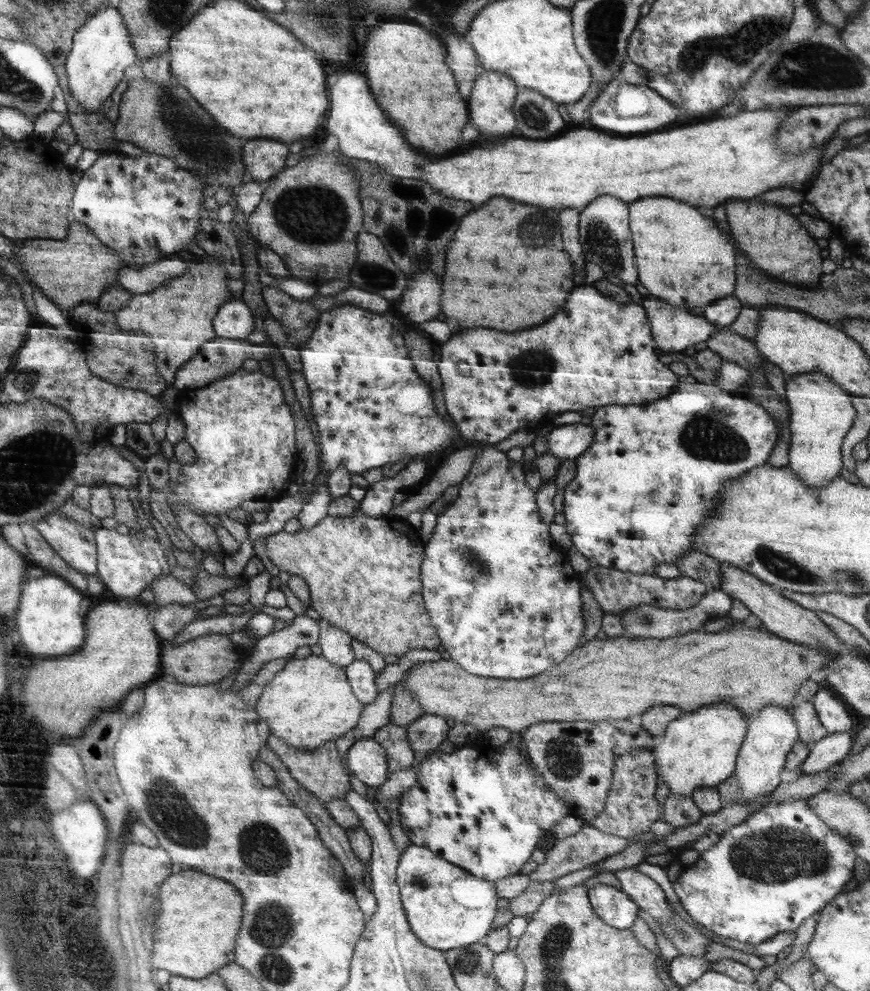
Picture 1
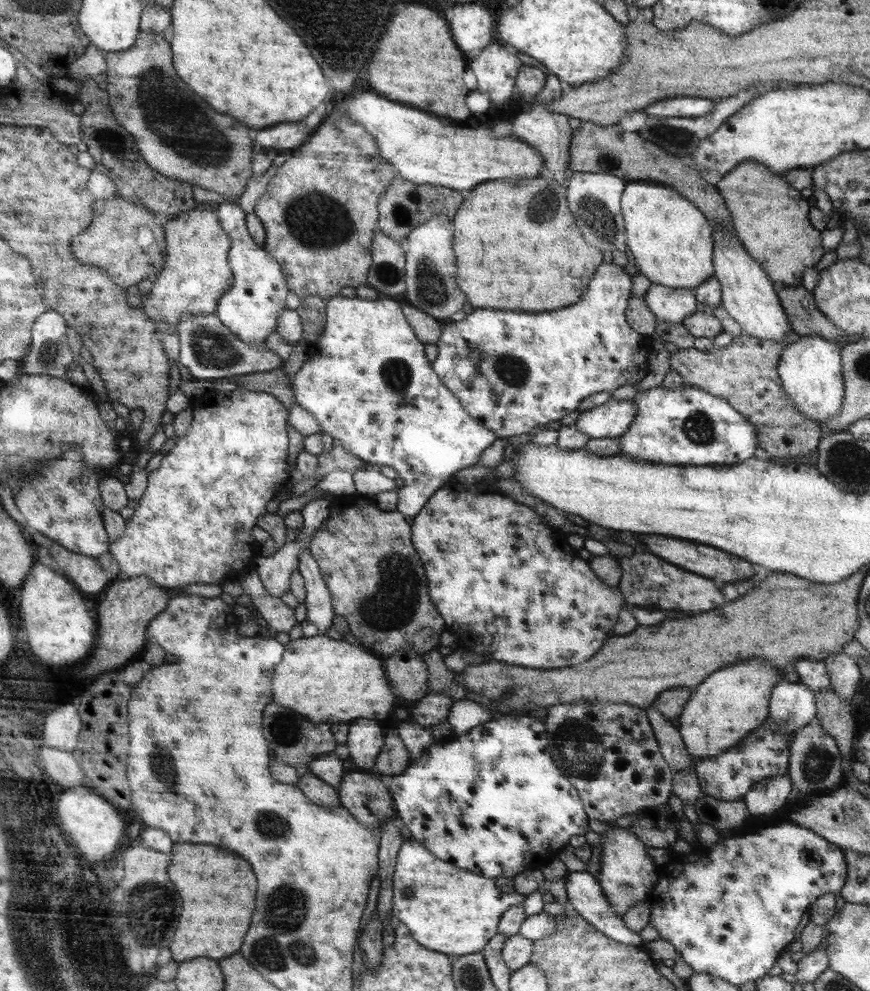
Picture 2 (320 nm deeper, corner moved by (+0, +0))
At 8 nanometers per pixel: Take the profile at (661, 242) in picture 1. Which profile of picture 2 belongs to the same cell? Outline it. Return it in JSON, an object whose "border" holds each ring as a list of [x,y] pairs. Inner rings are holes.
{"border":[[[628,181],[621,196],[621,213],[625,220],[626,244],[634,256],[640,273],[652,283],[675,289],[696,289],[701,282],[716,276],[714,265],[713,225],[709,217],[685,195],[665,183]]]}

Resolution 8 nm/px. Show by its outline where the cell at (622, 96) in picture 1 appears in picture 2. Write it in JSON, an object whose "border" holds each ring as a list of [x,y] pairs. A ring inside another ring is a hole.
{"border":[[[702,97],[665,98],[644,109],[647,115],[655,117],[698,118],[713,111],[718,100]]]}

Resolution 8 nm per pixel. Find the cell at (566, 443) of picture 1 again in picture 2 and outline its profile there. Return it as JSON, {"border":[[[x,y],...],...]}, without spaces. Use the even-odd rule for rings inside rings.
{"border":[[[611,397],[602,406],[580,413],[574,426],[590,438],[616,438],[628,432],[637,417],[638,408],[634,399]]]}

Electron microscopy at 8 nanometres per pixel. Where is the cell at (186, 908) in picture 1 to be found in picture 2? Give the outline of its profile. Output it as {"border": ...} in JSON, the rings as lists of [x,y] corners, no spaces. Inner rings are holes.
{"border":[[[175,844],[170,878],[174,878],[178,894],[186,898],[186,910],[182,910],[178,938],[169,946],[173,959],[179,963],[200,957],[217,961],[238,953],[256,908],[256,874],[252,866],[238,854],[219,846]]]}

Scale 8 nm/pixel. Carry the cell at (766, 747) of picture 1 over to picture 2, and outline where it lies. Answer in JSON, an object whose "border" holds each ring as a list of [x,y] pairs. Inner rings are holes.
{"border":[[[780,680],[772,692],[772,700],[769,701],[769,716],[785,733],[794,734],[808,723],[814,722],[817,713],[815,692],[804,683]]]}

